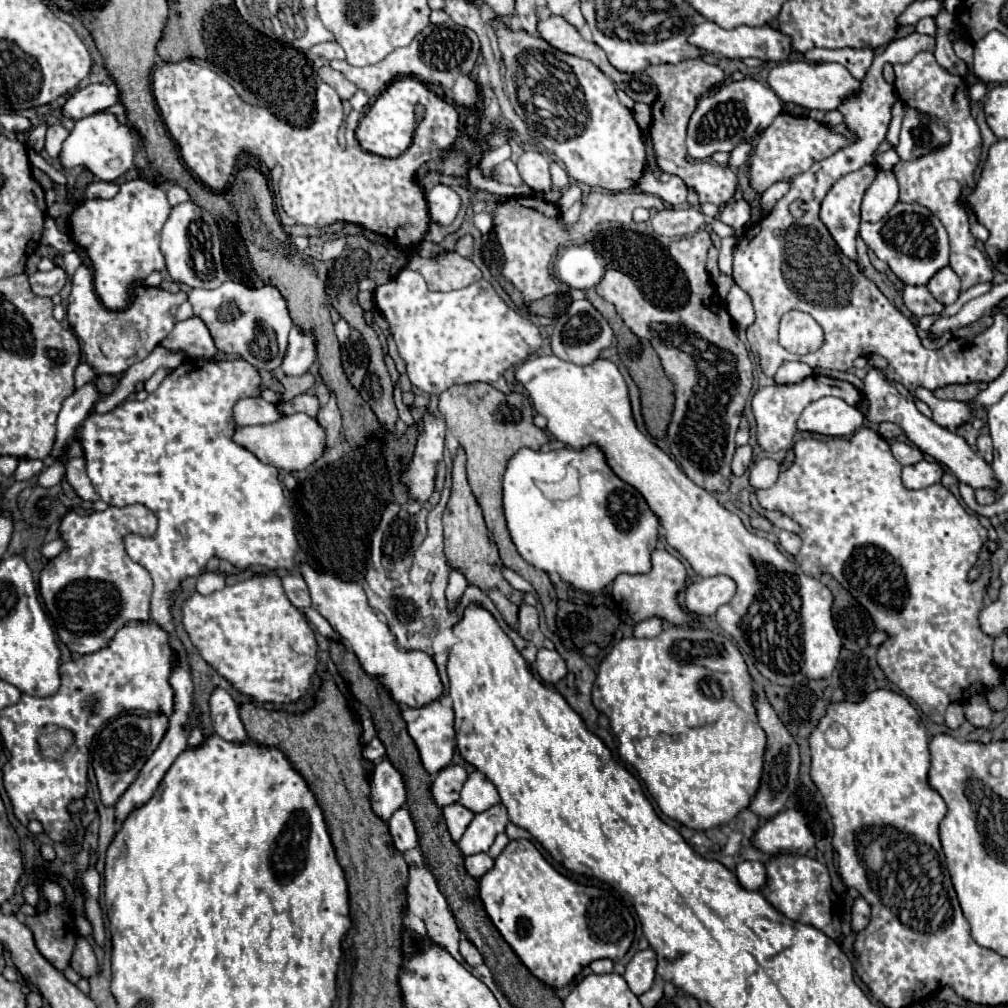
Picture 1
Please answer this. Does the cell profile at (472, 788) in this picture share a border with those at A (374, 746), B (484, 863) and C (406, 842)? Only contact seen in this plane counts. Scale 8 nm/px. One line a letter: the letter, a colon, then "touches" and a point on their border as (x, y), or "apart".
A: apart
B: apart
C: apart

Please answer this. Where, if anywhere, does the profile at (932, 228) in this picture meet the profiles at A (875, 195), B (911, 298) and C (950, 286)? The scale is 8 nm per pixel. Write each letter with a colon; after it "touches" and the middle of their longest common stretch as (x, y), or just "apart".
A: touches (880, 218)
B: touches (916, 285)
C: touches (936, 273)

